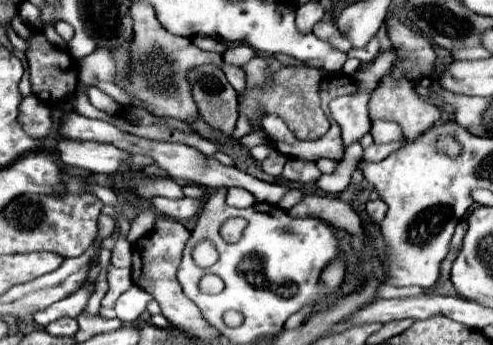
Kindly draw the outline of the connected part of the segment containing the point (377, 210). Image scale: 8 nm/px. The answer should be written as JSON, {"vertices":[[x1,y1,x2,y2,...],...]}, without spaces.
{"vertices":[[381,199,369,201,369,203,367,203,367,213,369,213,377,223,381,223,383,217,385,217,385,213,387,213,387,205,385,205]]}

